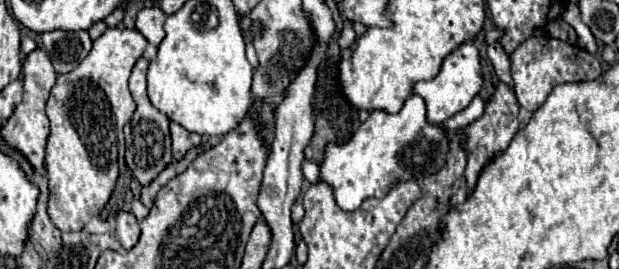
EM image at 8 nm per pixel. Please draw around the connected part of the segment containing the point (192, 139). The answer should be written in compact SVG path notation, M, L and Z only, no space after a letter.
M170 123L170 135L172 135L174 161L180 161L192 147L198 147L202 143L202 137L198 133L190 133L178 123Z

